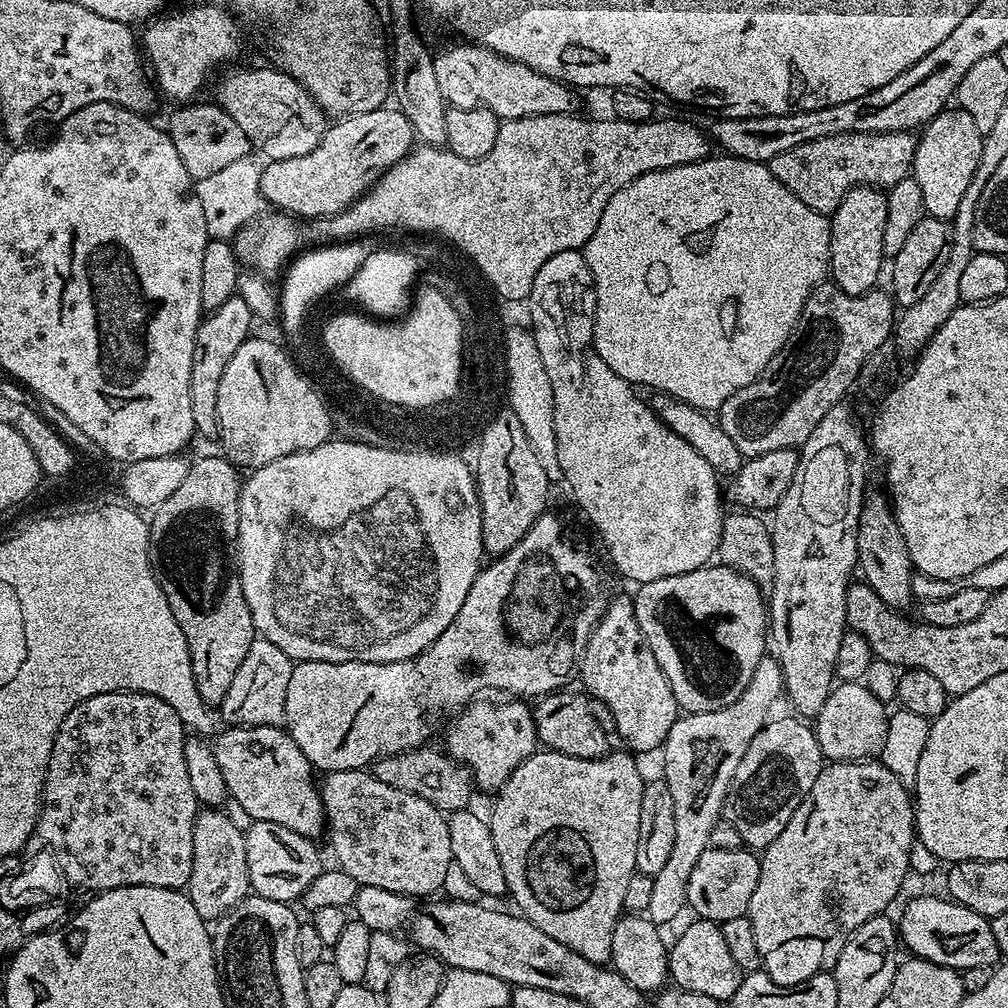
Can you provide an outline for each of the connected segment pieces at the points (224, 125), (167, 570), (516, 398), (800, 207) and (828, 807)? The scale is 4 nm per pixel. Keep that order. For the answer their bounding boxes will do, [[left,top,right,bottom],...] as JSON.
[[168,102,252,182],[148,455,258,706],[504,330,563,481],[582,154,831,409],[746,759,917,988]]

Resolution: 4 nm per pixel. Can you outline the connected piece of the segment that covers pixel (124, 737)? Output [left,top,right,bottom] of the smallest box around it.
[35,692,198,893]

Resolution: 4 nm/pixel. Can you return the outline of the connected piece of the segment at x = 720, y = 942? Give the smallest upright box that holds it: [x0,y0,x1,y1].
[668,919,742,1002]

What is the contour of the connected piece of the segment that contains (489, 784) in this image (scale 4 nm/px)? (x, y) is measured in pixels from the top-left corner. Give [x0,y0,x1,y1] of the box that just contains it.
[444,698,537,793]

